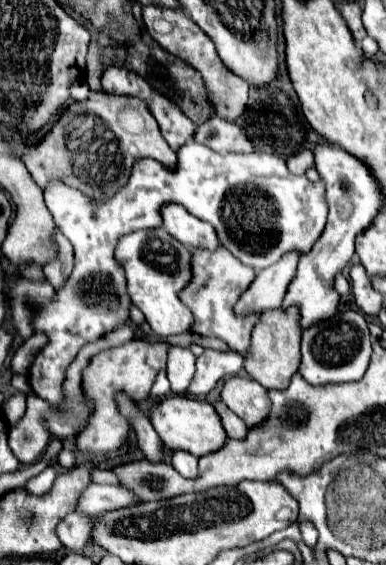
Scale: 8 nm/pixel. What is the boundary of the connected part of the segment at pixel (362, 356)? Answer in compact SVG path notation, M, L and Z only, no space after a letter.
M346 310L334 314L328 320L320 320L304 330L302 334L302 364L300 374L310 384L328 382L354 382L360 380L370 362L370 334L368 322L360 312Z

